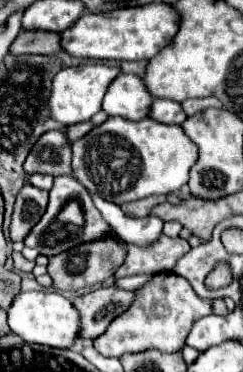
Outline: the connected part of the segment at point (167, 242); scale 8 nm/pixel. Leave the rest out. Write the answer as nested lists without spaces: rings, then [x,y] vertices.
[[[161,235],[157,243],[149,249],[141,249],[135,245],[127,245],[125,263],[117,269],[116,279],[141,275],[141,273],[157,273],[157,271],[171,271],[173,265],[189,251],[187,239],[181,237],[167,237]]]

